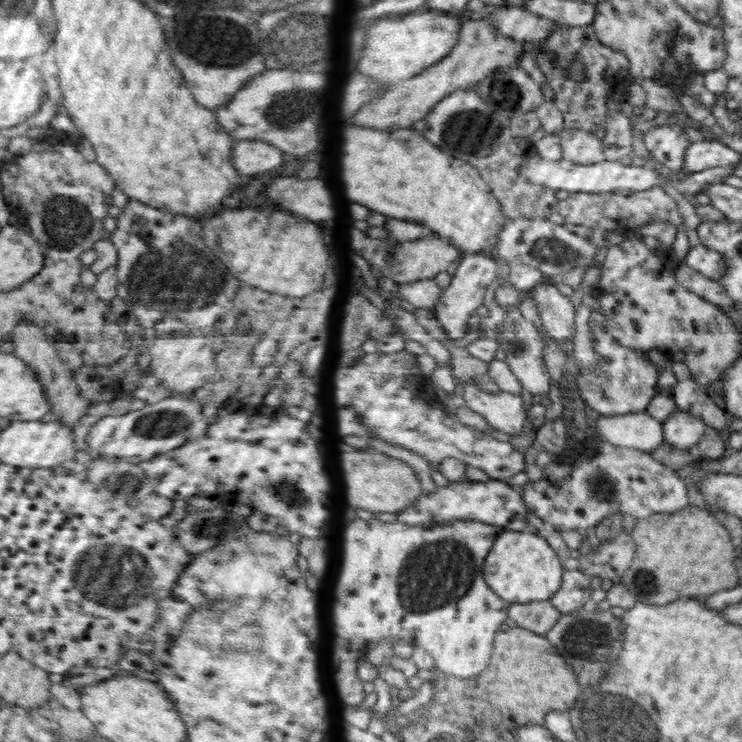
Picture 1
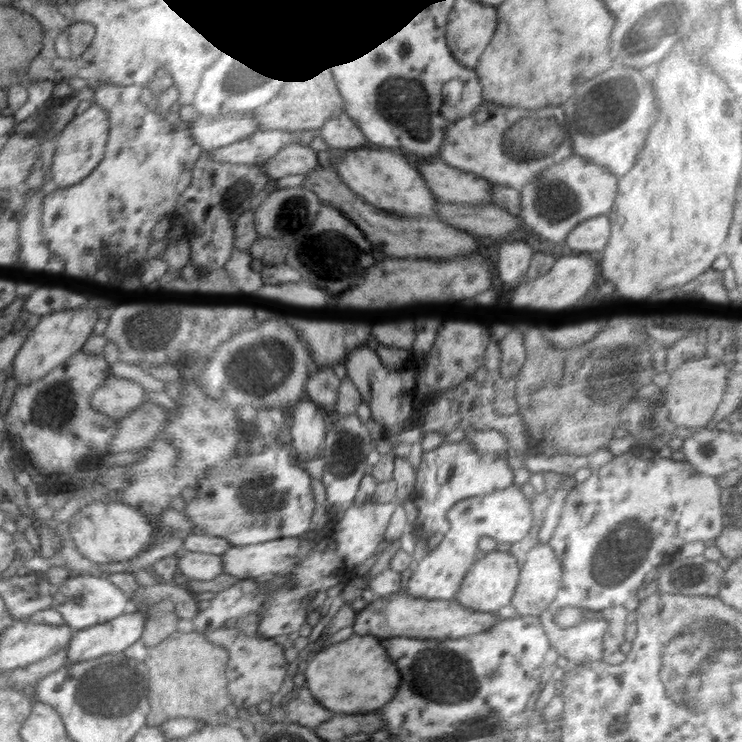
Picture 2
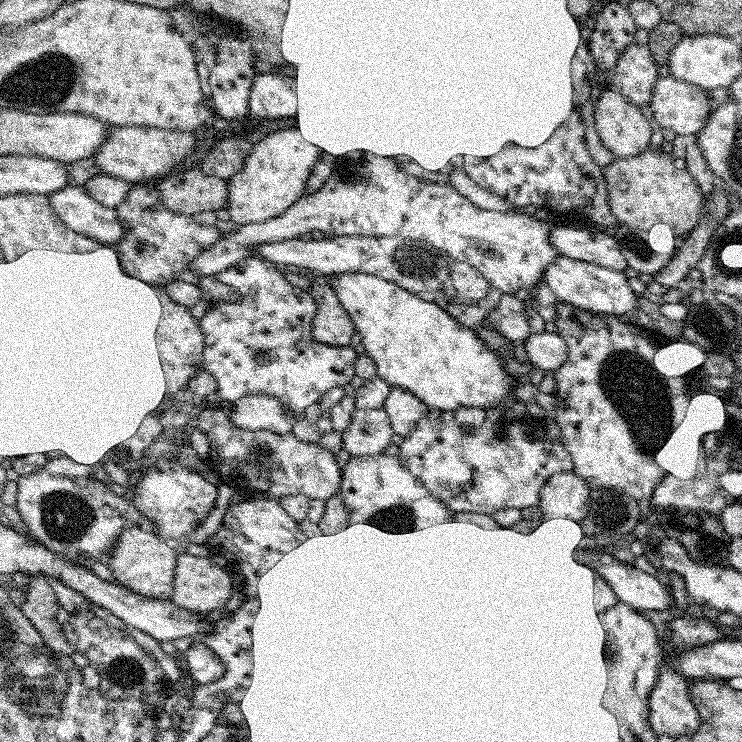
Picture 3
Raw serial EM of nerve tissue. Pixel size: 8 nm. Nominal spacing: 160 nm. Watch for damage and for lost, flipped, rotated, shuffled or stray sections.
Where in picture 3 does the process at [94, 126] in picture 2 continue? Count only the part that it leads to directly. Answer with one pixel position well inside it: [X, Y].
[625, 132]

